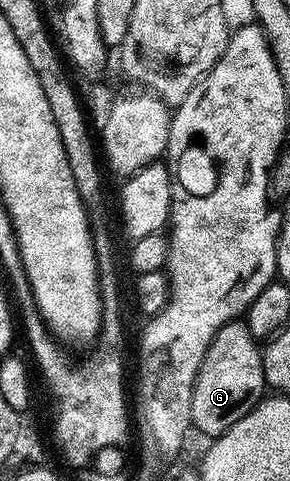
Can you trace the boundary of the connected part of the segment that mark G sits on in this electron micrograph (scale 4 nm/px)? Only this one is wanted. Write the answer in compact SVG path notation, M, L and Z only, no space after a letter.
M244 322L225 324L215 334L207 354L203 358L200 370L193 383L193 397L191 398L191 424L208 438L221 436L235 422L239 422L241 416L246 416L256 404L261 403L267 392L265 375L263 374L263 362L261 361L262 349L259 347L258 337L249 333L249 326Z

